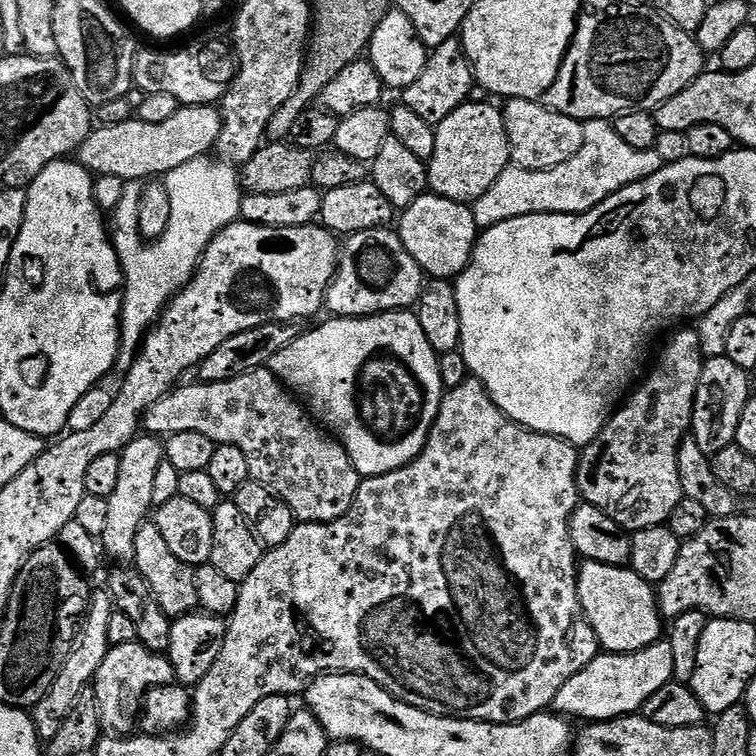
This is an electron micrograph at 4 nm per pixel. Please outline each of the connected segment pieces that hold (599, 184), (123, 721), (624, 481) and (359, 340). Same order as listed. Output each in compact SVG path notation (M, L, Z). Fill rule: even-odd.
M589 120L584 124L582 150L574 154L562 166L550 170L526 170L509 166L504 173L471 205L477 229L498 226L510 218L529 216L539 212L553 212L574 216L588 212L618 190L639 180L650 178L659 168L664 167L656 151L634 150L634 146L618 138L615 123L606 120Z
M139 642L126 646L111 647L106 654L106 662L98 666L94 687L98 694L98 710L109 733L131 736L137 731L140 713L144 706L144 695L151 688L167 688L177 683L174 666L167 655L152 652Z
M681 327L668 338L656 360L656 369L645 378L644 385L617 407L598 438L583 445L576 471L581 501L610 514L610 518L614 518L618 526L627 528L629 533L641 532L659 524L667 525L670 514L674 514L674 506L684 499L682 478L678 478L678 450L692 427L698 378L702 378L706 357L700 345L699 331L695 327Z
M412 310L381 312L378 316L362 316L359 318L332 318L329 321L329 324L324 324L321 328L314 329L313 332L305 331L297 340L290 342L290 346L286 346L286 350L274 354L270 370L278 377L285 388L295 393L307 405L311 415L327 431L331 432L337 440L343 443L344 449L348 451L350 462L355 466L356 473L361 478L390 474L394 470L406 466L414 458L418 458L418 454L422 454L422 450L428 441L430 430L438 418L438 410L440 409L440 404L444 401L446 391L444 376L440 373L439 362L436 361L439 360L438 353L432 349L430 342L426 342L426 334L422 334L422 326L418 322L415 311Z

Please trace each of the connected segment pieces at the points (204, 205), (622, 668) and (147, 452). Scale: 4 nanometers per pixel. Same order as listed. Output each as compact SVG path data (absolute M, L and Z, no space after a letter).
M211 155L199 156L190 162L182 162L174 170L166 173L166 183L170 190L170 226L166 234L157 240L142 242L140 227L136 221L136 205L138 196L135 191L124 192L120 196L120 209L116 217L110 220L110 235L112 244L120 259L124 271L124 305L120 311L120 358L119 363L127 366L132 363L134 353L139 349L148 329L164 315L164 309L171 304L173 298L192 281L200 258L204 255L206 246L226 226L240 220L240 197L242 195L242 176L233 165Z
M664 638L637 652L601 654L595 656L585 668L578 670L578 674L574 674L574 678L570 678L570 682L566 682L566 686L562 686L562 690L558 690L554 708L559 715L565 718L577 716L578 719L584 720L580 722L616 720L620 716L630 716L639 713L644 707L646 698L650 698L650 694L655 694L658 690L662 690L662 686L673 683L673 676L674 655L669 641Z
M151 434L137 435L120 453L120 461L122 466L118 469L118 487L107 499L108 517L102 548L116 562L128 562L134 554L134 540L138 538L138 530L149 519L154 508L154 478L158 475L158 466L162 466L164 461L164 440Z

